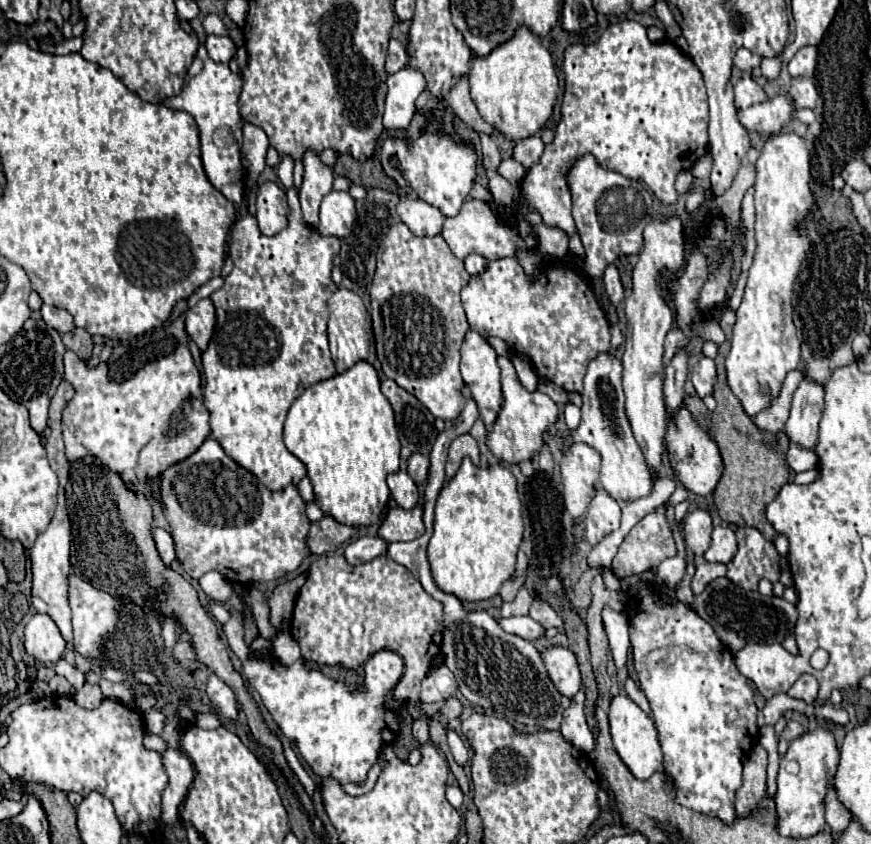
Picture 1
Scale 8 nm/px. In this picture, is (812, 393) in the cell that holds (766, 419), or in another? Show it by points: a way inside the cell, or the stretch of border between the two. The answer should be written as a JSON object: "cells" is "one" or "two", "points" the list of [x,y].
{"cells":"two","points":[[784,431],[785,424],[789,419],[790,405],[793,399],[793,394],[795,393],[795,390],[797,390],[798,385],[802,382],[803,376]]}

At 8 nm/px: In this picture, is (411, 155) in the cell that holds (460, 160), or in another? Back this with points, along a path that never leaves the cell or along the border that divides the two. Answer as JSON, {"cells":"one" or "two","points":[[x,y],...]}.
{"cells":"one","points":[[429,157]]}

